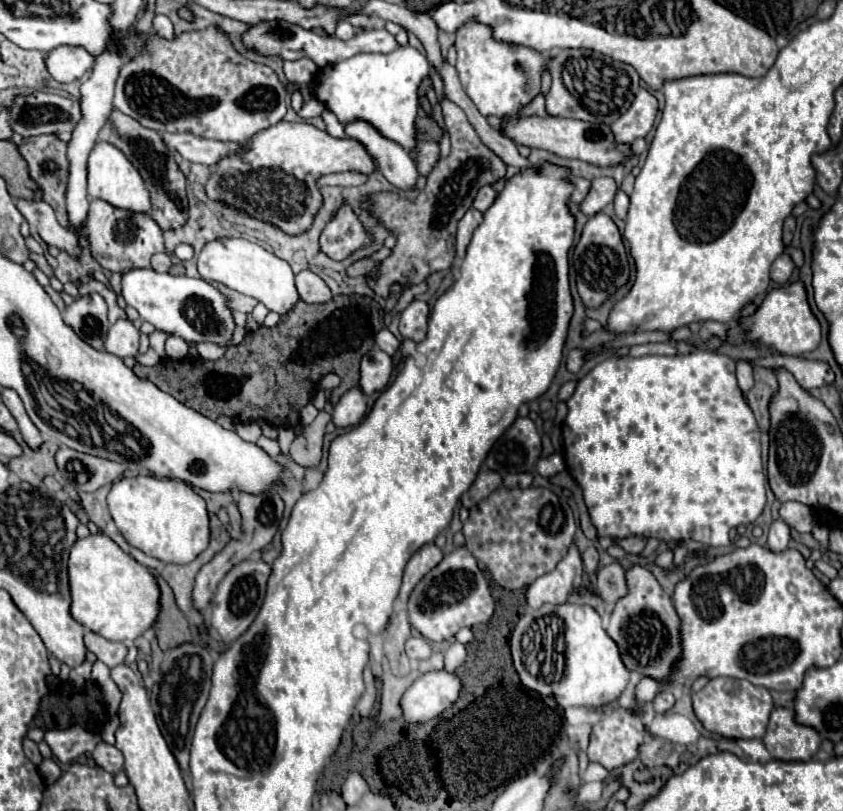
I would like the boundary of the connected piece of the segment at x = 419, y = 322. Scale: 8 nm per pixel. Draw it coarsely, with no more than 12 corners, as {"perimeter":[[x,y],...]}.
{"perimeter":[[413,300],[401,314],[401,336],[427,336],[427,302]]}

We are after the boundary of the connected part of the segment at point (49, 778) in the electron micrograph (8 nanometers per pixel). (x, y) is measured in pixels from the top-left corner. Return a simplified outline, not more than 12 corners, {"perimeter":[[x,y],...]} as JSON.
{"perimeter":[[53,760],[39,766],[45,784],[53,784],[61,774]]}

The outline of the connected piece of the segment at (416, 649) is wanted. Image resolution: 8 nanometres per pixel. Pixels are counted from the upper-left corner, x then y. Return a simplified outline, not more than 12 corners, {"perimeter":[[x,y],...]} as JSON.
{"perimeter":[[409,638],[407,656],[427,660],[433,650],[425,638]]}

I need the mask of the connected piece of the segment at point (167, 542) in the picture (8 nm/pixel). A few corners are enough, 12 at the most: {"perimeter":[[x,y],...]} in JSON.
{"perimeter":[[183,480],[113,482],[131,546],[165,564],[209,546],[207,504]]}

